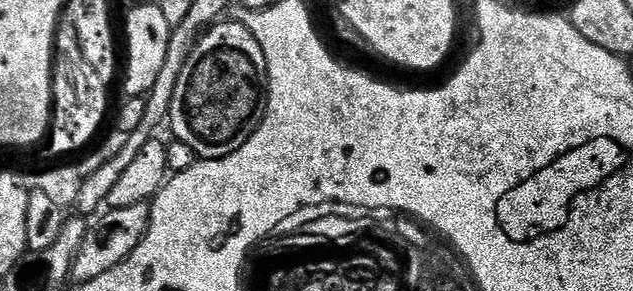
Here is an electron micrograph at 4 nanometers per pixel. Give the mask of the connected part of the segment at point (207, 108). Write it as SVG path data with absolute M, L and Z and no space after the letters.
M220 21L200 38L185 61L185 69L181 69L181 77L177 77L177 85L173 89L173 101L169 116L169 128L175 139L185 141L189 149L199 159L220 159L226 155L238 153L247 146L249 137L261 125L265 110L265 53L261 53L261 45L257 45L257 37L249 33L244 23L238 21Z

